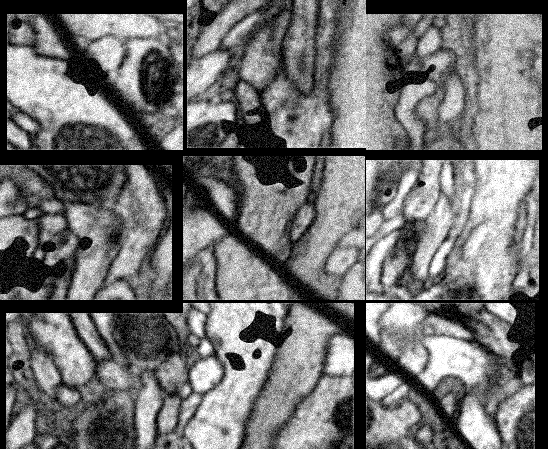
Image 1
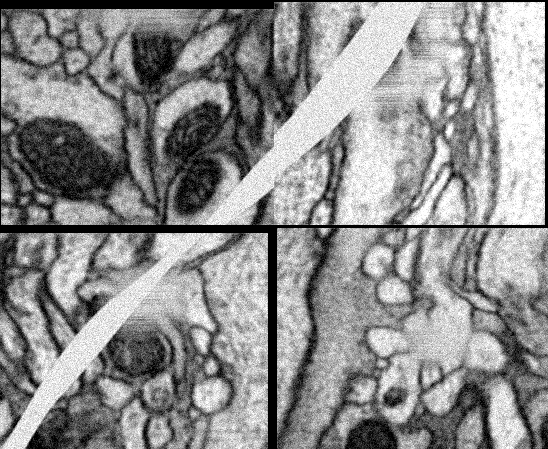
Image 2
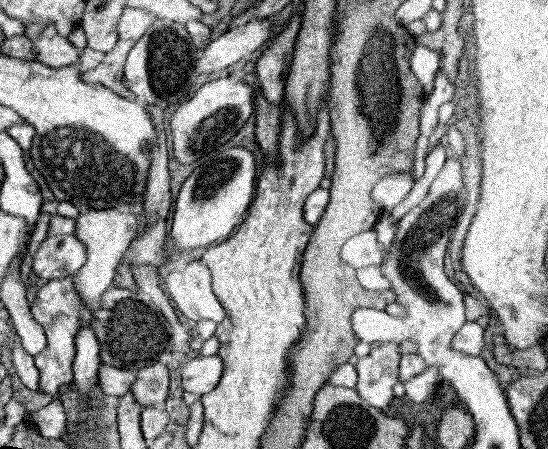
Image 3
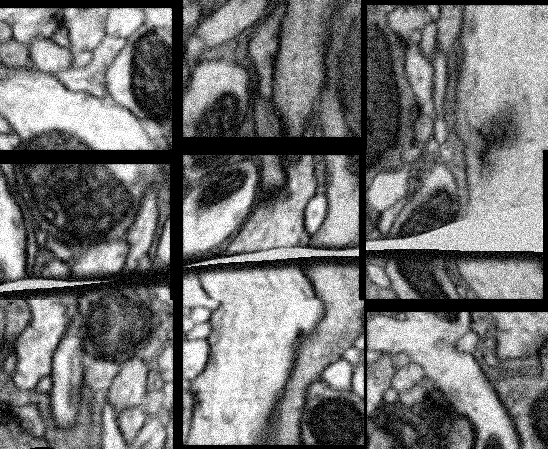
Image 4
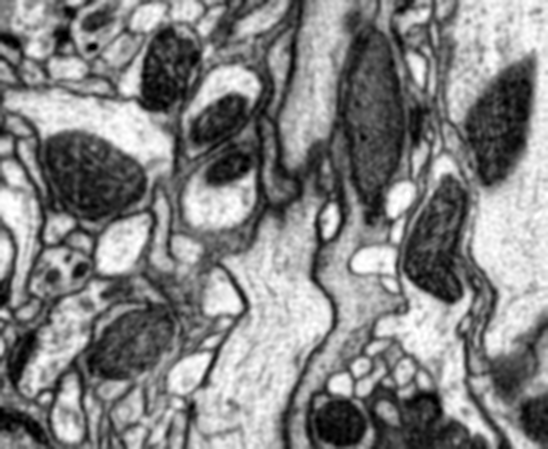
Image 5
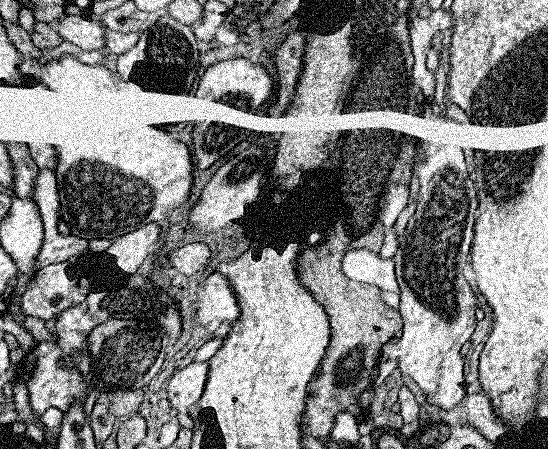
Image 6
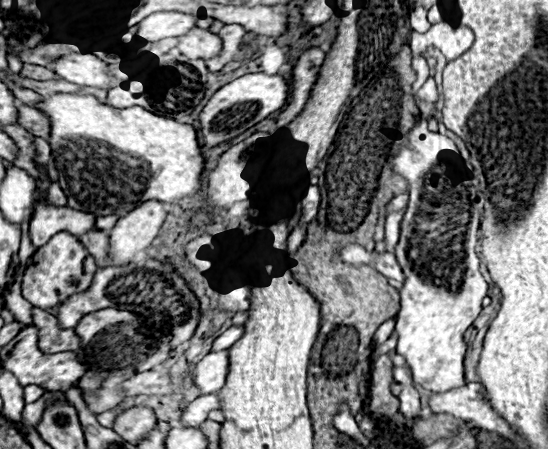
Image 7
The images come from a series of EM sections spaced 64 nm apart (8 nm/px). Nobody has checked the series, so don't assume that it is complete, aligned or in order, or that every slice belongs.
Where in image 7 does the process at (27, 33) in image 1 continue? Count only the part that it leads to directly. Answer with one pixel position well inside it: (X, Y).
(34, 71)

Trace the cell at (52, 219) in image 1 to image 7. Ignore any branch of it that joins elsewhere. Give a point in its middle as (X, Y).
(97, 243)

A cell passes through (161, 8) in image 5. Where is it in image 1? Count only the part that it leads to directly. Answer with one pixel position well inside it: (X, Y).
(109, 54)

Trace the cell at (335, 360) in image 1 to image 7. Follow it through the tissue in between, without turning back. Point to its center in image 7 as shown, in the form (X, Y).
(346, 423)

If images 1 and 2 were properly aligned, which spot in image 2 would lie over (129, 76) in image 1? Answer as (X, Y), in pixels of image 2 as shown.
(126, 43)

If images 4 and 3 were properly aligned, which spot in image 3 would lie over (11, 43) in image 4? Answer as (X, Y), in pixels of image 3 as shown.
(25, 43)

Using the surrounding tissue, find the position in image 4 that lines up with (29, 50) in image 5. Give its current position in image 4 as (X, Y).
(22, 35)

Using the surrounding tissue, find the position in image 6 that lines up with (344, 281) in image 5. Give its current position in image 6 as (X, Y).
(335, 285)

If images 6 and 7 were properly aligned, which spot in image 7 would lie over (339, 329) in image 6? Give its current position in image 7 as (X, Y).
(335, 314)

